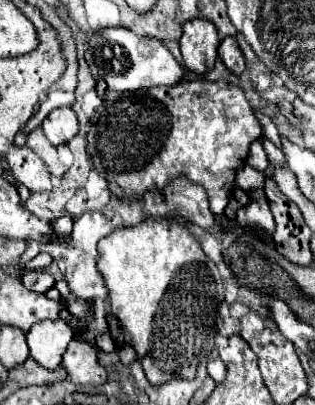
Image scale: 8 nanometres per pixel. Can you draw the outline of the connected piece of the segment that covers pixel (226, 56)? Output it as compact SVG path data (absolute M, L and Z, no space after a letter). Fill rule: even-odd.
M225 37L219 45L219 59L225 63L225 67L233 73L233 75L243 75L245 71L245 57L237 45L237 41L233 37Z

